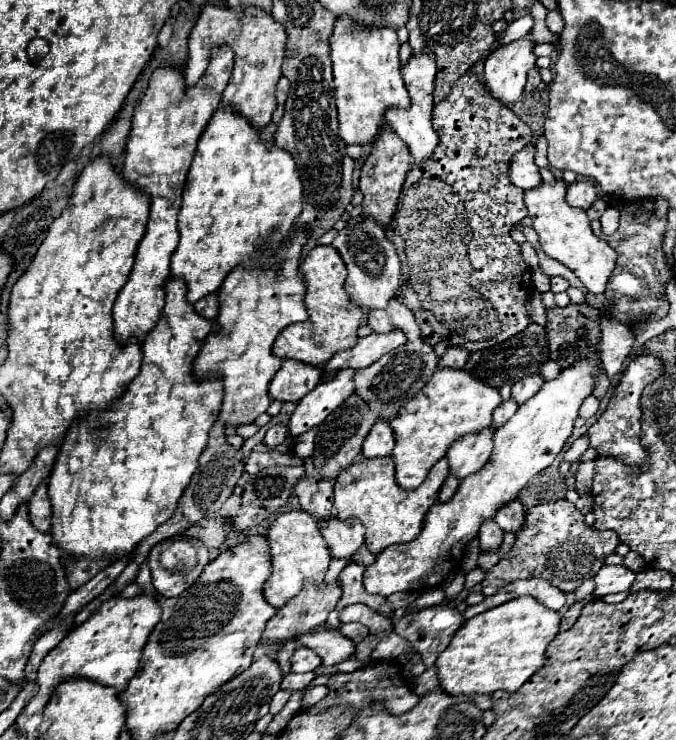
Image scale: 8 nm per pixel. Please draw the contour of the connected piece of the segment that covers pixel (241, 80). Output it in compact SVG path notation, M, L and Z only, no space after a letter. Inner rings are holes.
M206 4L188 38L188 62L184 70L186 86L196 84L200 80L200 76L210 64L212 52L222 46L234 50L234 70L224 90L222 106L230 106L232 110L242 114L260 132L270 124L272 112L276 110L274 88L280 80L286 30L284 26L276 24L270 14L260 14L258 10L252 10L252 14L244 14L244 10L228 10Z

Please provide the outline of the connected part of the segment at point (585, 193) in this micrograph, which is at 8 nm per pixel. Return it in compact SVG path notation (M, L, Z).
M576 180L568 186L568 194L566 194L566 202L574 208L582 208L582 210L588 210L594 200L598 198L598 190L592 182L588 180Z

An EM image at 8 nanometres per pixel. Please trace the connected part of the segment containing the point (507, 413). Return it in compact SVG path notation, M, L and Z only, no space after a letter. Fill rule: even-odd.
M512 398L506 400L506 402L502 402L502 404L496 408L496 414L494 414L494 418L492 418L492 428L498 430L502 424L506 424L506 422L516 414L516 410L518 410L518 404L516 404Z

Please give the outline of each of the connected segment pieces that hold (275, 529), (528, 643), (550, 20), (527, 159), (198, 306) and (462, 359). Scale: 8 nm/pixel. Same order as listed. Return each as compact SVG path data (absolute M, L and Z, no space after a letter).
M302 510L278 514L274 524L270 526L270 532L266 534L266 540L270 544L272 554L272 574L264 584L264 596L268 604L272 604L274 608L282 608L290 598L294 598L304 588L308 580L316 584L324 580L324 574L330 564L330 554L320 534L316 518Z
M520 596L514 598L500 608L492 608L482 612L480 616L474 616L462 624L462 630L456 632L456 636L450 640L448 648L438 656L436 670L440 686L446 694L460 696L460 694L492 694L496 690L504 692L516 692L534 672L538 672L546 662L546 648L556 638L560 624L560 614L552 612L540 602L536 602L532 596Z
M556 8L556 10L552 10L552 12L548 12L546 26L548 26L548 28L550 28L550 32L554 32L554 34L558 34L558 32L562 30L564 22L562 22L562 16L560 16L560 10L558 10L558 8Z
M528 144L512 158L510 180L514 186L518 186L522 190L532 190L532 188L540 186L540 182L542 182L540 170L534 164L534 154L536 154L534 144Z
M210 294L206 298L202 298L200 302L194 304L196 314L200 314L202 318L216 318L218 314L218 302L216 302L216 294Z
M448 348L446 354L440 358L440 364L438 364L438 366L458 370L458 368L462 368L462 366L466 364L466 360L468 360L468 352L466 352L466 350L460 350L460 348Z

